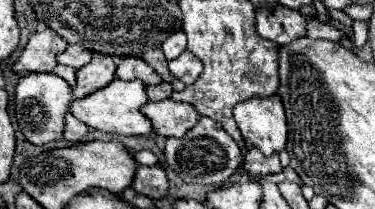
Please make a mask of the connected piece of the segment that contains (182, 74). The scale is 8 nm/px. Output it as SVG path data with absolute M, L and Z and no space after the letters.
M185 50L175 60L169 60L169 70L171 70L171 74L177 80L181 80L181 82L185 82L189 86L203 72L203 64L201 64L201 60L195 54L191 54L189 50Z

